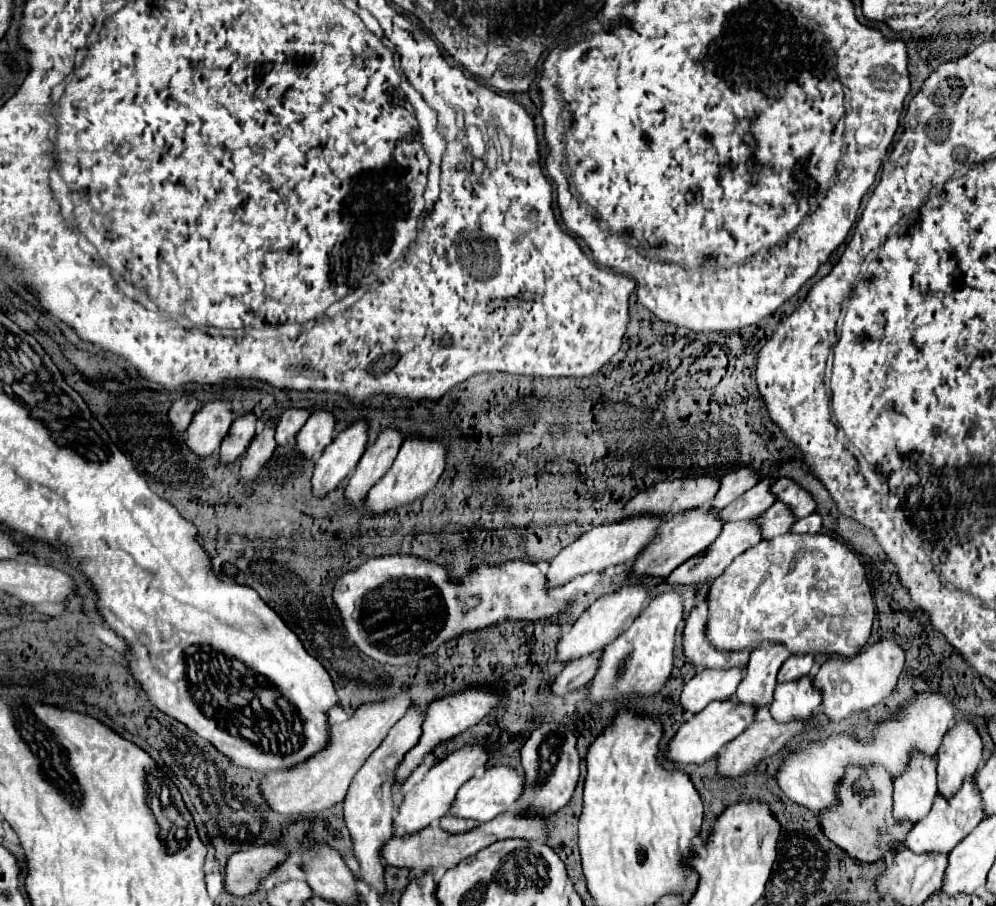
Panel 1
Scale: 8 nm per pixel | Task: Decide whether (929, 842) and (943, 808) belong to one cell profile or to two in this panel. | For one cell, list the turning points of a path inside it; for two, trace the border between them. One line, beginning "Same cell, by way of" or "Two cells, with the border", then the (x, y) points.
Same cell, by way of (939, 825)

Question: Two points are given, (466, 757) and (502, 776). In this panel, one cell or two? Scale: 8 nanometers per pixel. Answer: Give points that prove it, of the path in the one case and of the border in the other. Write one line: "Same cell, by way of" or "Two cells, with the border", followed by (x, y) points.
Two cells, with the border (447, 815), (460, 787), (487, 767)

